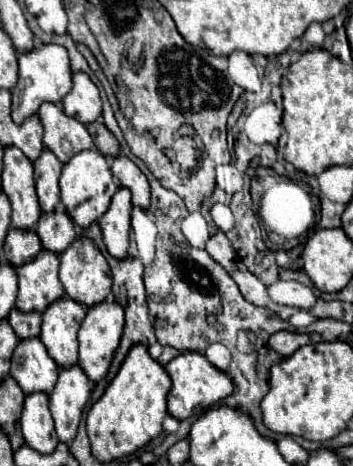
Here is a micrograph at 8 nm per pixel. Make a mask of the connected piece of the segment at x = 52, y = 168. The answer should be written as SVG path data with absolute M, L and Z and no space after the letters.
M45 147L41 155L33 161L35 167L35 187L41 211L55 209L59 205L59 175L61 175L61 161Z

